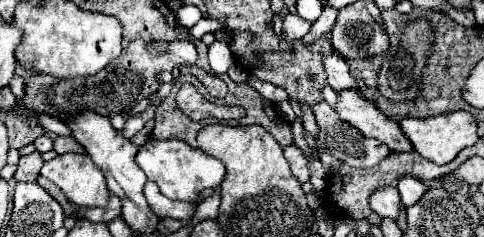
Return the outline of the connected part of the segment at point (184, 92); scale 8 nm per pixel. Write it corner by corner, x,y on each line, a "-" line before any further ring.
184,84
176,96
176,102
182,112
186,112
192,120
204,120
204,118
218,118
218,120
228,120
228,118
242,118
244,110
238,106
226,106
226,104
216,104
206,100
194,86

